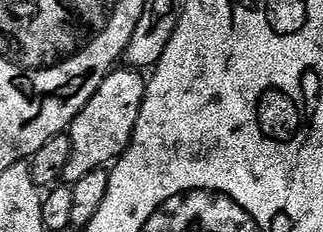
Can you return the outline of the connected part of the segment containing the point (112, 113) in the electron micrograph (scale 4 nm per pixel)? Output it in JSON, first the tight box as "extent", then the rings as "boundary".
{"extent":[63,67,147,183],"boundary":[[[116,67],[110,75],[97,87],[93,99],[85,103],[76,117],[71,121],[71,142],[73,155],[69,155],[69,167],[65,167],[63,181],[74,183],[85,179],[89,171],[107,169],[122,157],[130,145],[137,119],[141,115],[141,103],[147,90],[147,82],[142,72],[131,67]]]}

